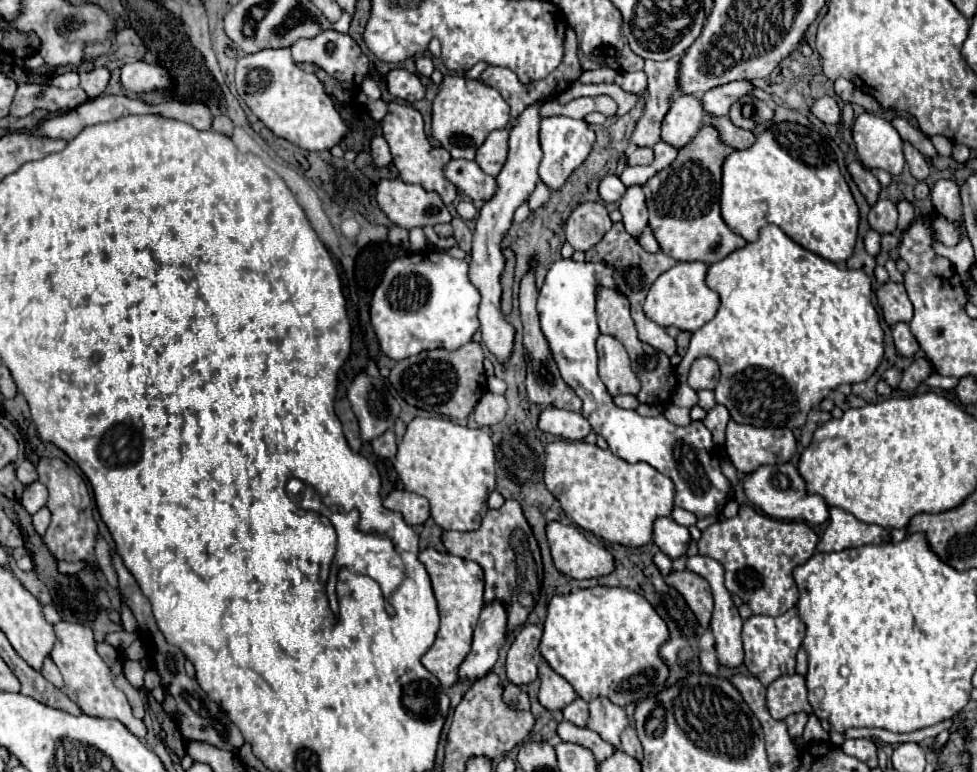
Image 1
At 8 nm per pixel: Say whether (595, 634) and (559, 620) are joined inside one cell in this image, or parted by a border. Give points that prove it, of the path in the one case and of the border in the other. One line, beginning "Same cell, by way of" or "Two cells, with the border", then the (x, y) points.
Same cell, by way of (579, 623)

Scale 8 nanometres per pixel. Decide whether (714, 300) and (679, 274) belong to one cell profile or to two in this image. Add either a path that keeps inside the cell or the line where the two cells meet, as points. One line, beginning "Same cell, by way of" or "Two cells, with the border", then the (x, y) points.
Same cell, by way of (686, 299)

